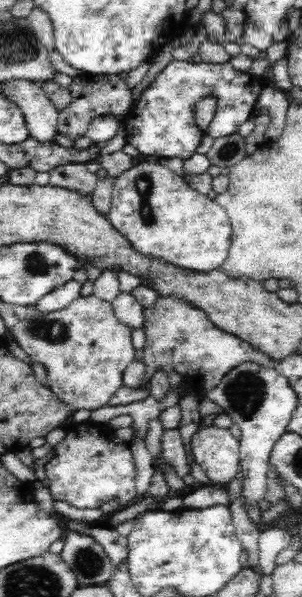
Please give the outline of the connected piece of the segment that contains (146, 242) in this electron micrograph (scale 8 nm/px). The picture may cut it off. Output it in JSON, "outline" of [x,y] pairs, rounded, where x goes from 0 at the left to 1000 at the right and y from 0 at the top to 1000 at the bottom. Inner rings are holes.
{"outline":[[[450,270],[427,285],[371,300],[371,307],[371,345],[354,363],[450,420],[662,457],[725,451],[748,437],[765,405],[752,353],[692,335],[692,328],[626,313],[603,293],[533,271]]]}

